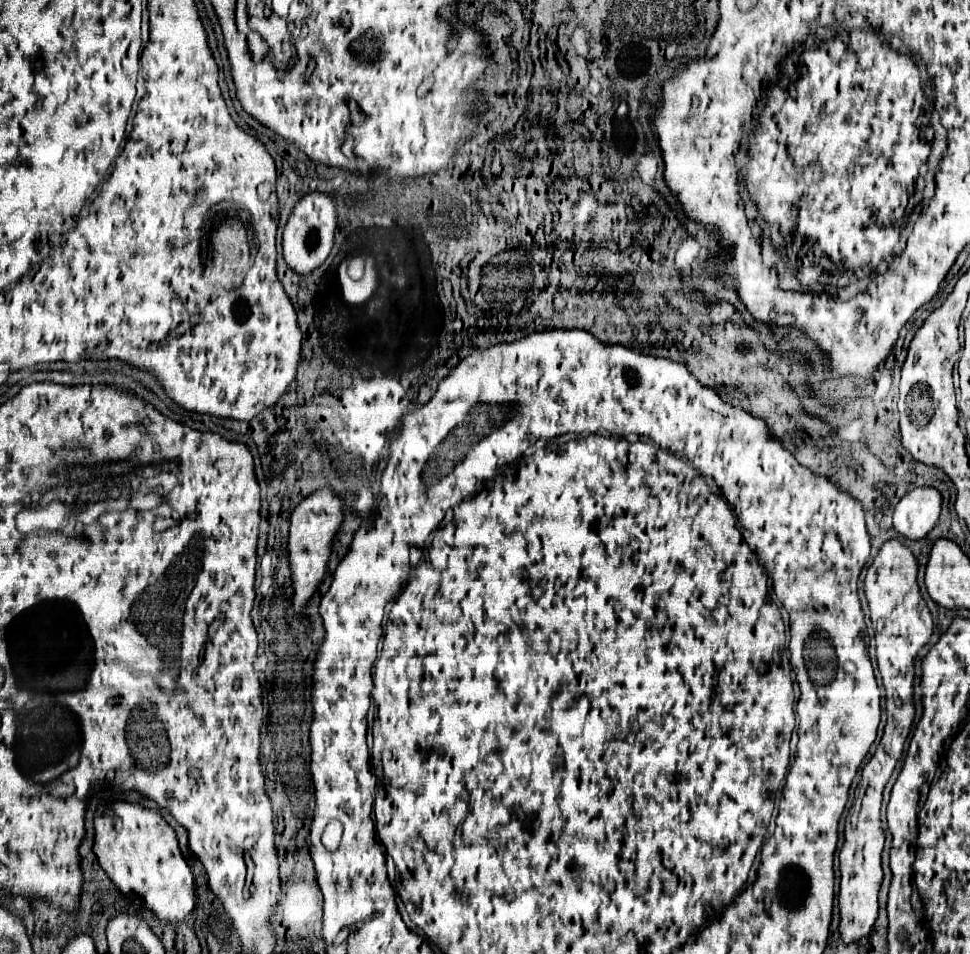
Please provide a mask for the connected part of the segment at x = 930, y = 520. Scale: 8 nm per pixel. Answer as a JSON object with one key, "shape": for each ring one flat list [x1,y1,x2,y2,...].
{"shape":[[915,487,895,507,893,525,907,539,925,539,941,517,941,493,935,487]]}

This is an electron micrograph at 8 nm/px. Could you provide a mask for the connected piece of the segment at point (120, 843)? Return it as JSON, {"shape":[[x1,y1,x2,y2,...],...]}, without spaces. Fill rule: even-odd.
{"shape":[[113,803,109,811,95,819,93,851,123,895,137,895,145,909,161,923,183,923,195,909,193,873,179,849,175,831,161,819,159,811,133,803]]}

